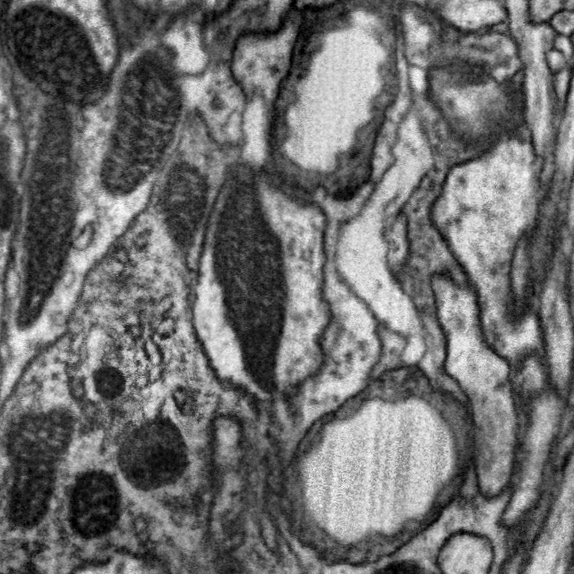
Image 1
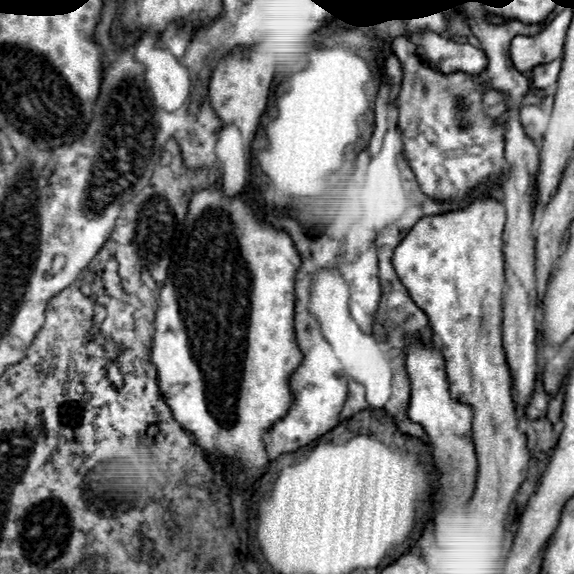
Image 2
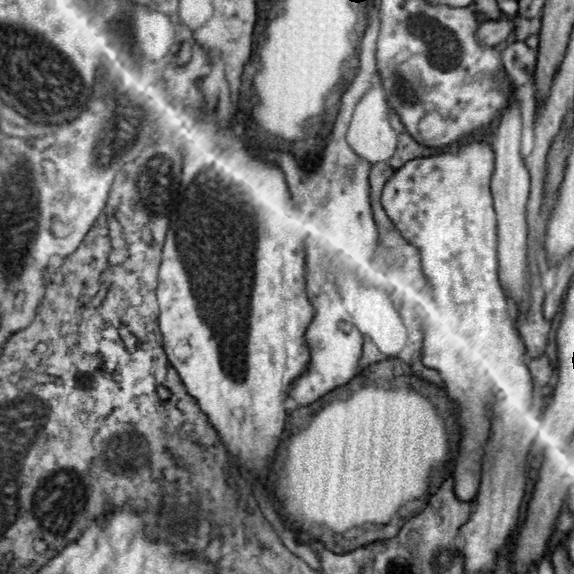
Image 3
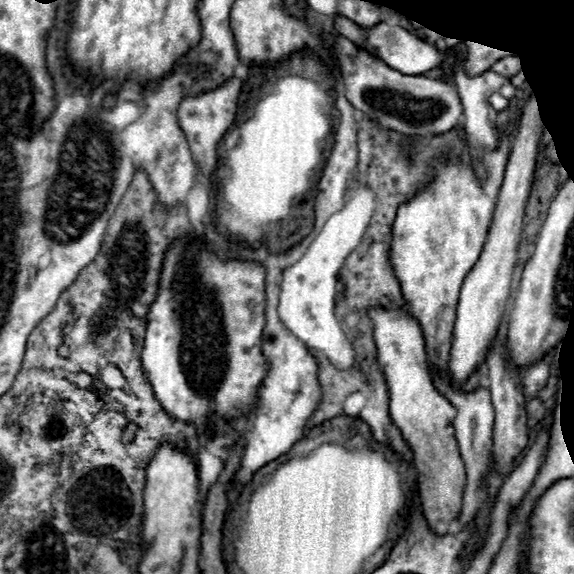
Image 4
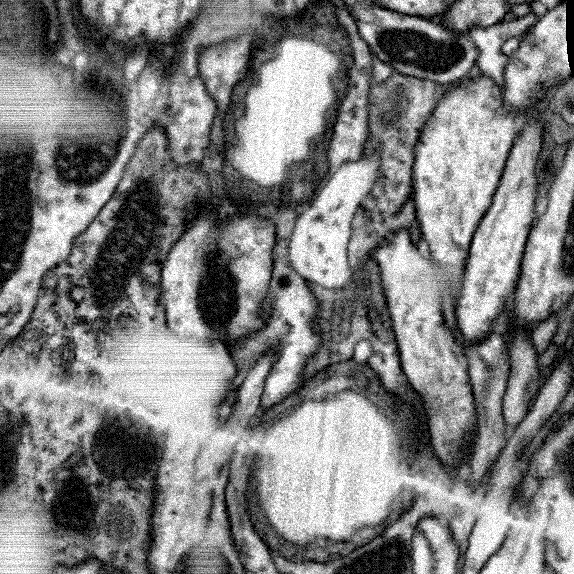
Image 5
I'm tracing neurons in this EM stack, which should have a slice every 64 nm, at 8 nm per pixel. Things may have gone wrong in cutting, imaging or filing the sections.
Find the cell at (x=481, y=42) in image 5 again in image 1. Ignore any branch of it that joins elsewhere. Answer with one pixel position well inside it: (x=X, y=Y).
(x=534, y=41)

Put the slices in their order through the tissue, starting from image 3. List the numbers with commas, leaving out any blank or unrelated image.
3, 2, 1, 4, 5

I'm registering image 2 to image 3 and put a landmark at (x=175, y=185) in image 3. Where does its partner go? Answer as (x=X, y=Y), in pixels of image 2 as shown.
(x=175, y=222)

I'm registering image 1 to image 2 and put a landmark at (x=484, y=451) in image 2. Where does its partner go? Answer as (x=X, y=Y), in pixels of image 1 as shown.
(x=525, y=401)

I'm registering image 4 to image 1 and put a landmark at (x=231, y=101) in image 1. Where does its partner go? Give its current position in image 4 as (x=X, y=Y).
(x=177, y=146)

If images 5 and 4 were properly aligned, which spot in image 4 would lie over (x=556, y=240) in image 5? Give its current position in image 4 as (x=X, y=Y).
(x=541, y=294)

